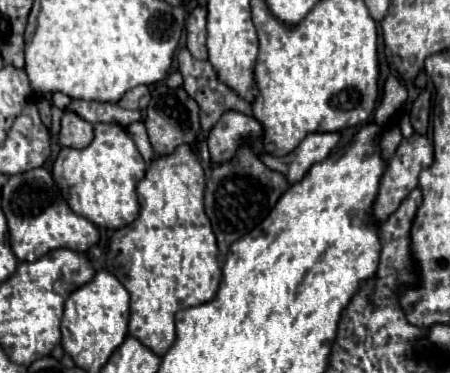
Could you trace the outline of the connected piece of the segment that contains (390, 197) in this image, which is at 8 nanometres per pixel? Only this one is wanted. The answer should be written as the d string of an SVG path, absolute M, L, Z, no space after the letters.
M412 134L410 138L402 140L402 144L398 146L398 150L390 158L388 168L386 168L386 172L382 176L382 182L380 182L378 198L376 198L376 204L374 204L374 220L376 222L382 224L400 206L400 202L418 186L420 172L424 168L430 168L432 162L434 162L434 148L432 148L432 142L426 136Z

